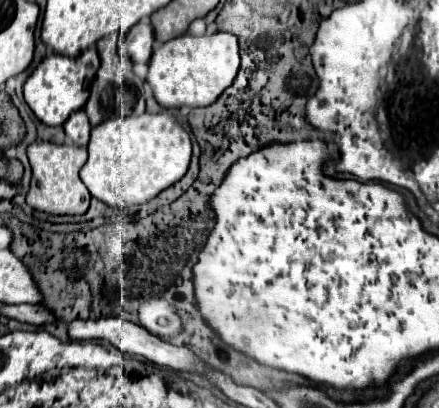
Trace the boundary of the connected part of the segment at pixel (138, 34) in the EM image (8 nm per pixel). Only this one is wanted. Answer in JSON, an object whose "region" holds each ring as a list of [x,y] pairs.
{"region":[[[144,18],[128,32],[128,54],[132,62],[148,62],[152,54],[152,42],[154,42],[154,30],[150,26],[150,20]]]}

